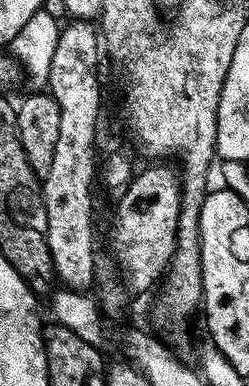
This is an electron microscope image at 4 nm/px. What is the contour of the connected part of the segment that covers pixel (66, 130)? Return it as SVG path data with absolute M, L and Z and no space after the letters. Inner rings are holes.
M75 19L67 22L66 25L66 28L61 28L58 31L56 53L52 53L52 69L50 70L48 93L54 98L56 105L60 105L60 138L56 141L56 154L52 157L52 169L48 169L48 173L42 179L42 196L44 197L44 213L48 213L48 233L46 234L48 237L48 253L52 253L52 265L54 266L54 274L57 282L63 288L85 292L87 289L95 286L94 260L96 258L96 252L94 252L94 213L91 210L90 189L94 185L94 141L98 135L98 113L102 109L102 83L98 80L98 43L100 47L100 35L96 30L95 24L85 19Z

